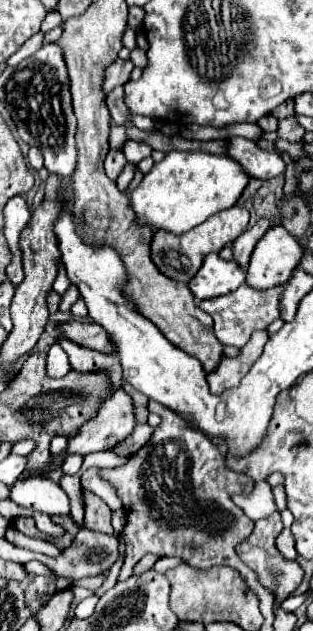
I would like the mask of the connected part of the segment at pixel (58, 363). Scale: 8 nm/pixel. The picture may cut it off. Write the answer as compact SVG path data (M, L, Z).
M59 343L51 345L51 353L47 353L47 359L49 359L49 365L47 365L47 371L53 375L53 377L63 377L67 371L69 371L69 359L67 359L67 353L61 349Z

